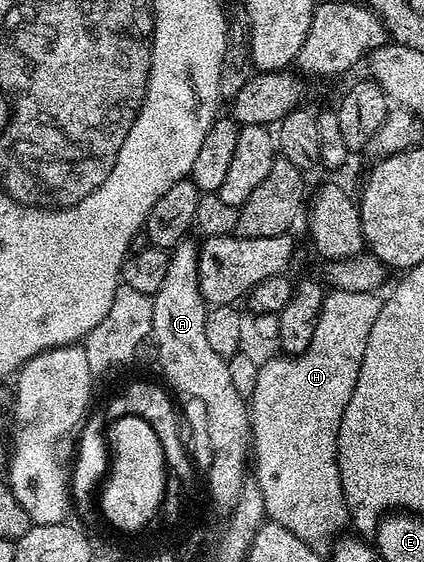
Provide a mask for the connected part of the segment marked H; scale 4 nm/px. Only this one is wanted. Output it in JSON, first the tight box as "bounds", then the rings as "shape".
{"bounds":[250,291,381,546],"shape":[[[329,291],[310,346],[301,356],[265,363],[250,397],[254,478],[264,498],[264,515],[313,546],[339,537],[350,520],[340,481],[336,439],[381,303],[375,292]]]}

